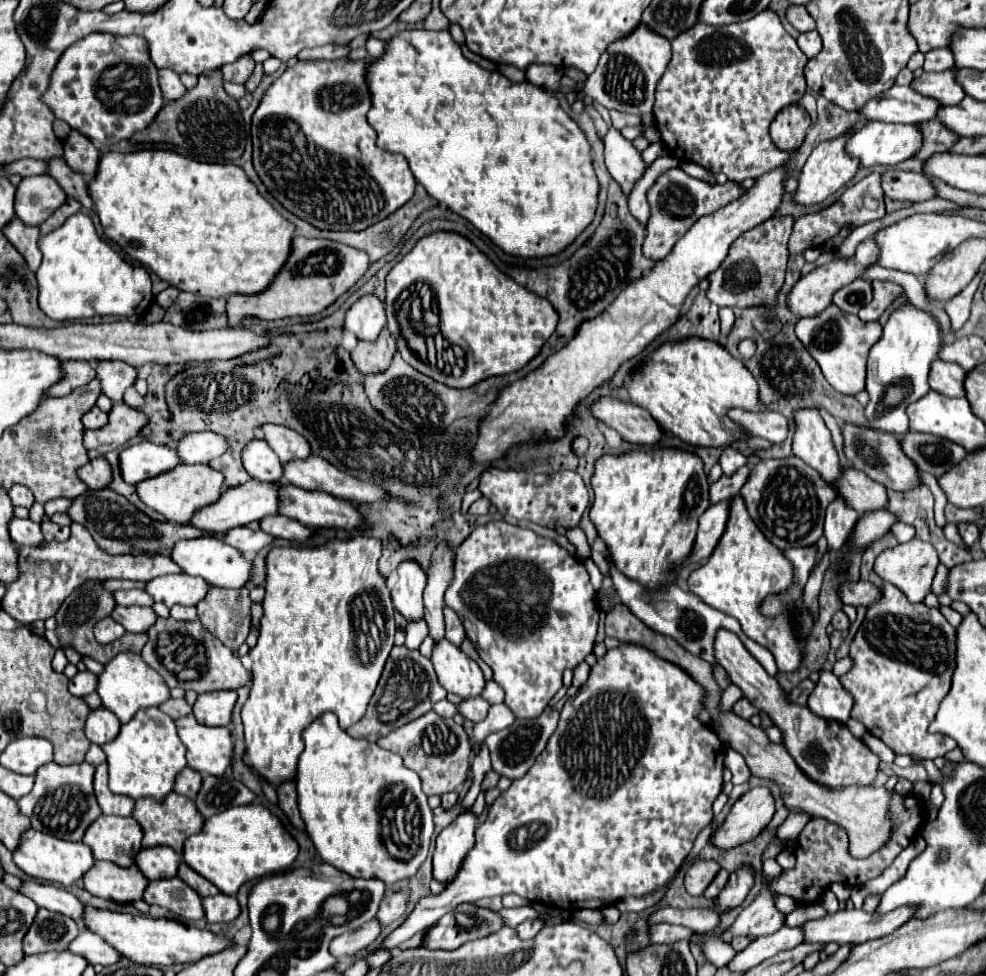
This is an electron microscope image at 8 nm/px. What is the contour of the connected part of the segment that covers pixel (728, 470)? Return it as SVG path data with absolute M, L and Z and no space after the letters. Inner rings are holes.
M726 446L724 450L722 450L722 456L720 456L720 466L722 466L722 470L724 470L724 474L726 476L732 476L738 468L742 468L742 466L746 466L746 456L742 456L734 446Z

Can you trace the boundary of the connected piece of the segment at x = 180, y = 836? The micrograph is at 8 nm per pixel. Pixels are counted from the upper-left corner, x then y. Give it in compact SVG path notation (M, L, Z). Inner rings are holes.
M170 792L162 802L154 802L154 800L136 800L136 806L132 810L132 818L138 820L144 838L142 838L142 846L168 846L174 852L182 852L184 840L196 832L200 832L204 818L200 816L200 812L196 810L194 802L186 796L180 796L176 792Z

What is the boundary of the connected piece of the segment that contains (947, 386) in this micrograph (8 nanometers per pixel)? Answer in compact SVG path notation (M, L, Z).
M936 360L932 362L928 384L932 390L944 396L964 396L964 376L966 370L958 364Z

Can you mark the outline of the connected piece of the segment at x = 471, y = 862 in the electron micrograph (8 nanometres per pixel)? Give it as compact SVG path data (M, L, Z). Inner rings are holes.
M622 644L620 648L608 650L608 654L604 658L600 658L596 662L596 666L592 666L588 682L580 688L580 692L572 698L572 702L568 702L564 714L560 716L556 732L548 740L548 748L536 758L532 768L520 780L514 780L512 786L508 790L504 790L496 798L496 802L490 806L486 822L476 828L476 844L474 844L472 852L468 852L468 856L464 858L462 868L456 874L456 878L452 880L452 884L448 884L446 890L442 890L438 896L422 898L416 904L416 908L412 910L412 914L406 918L406 922L402 926L398 926L384 940L384 948L394 948L394 946L402 944L404 940L412 938L416 932L428 930L432 924L436 924L436 920L440 920L446 912L452 912L458 904L464 904L464 902L474 904L480 898L518 894L518 896L524 896L532 902L572 912L572 910L582 910L582 908L600 910L600 908L612 906L614 902L618 902L624 896L644 896L644 894L650 894L658 888L664 888L672 880L672 876L678 870L678 866L682 864L682 860L692 850L698 832L712 822L712 802L722 792L722 766L724 766L722 758L724 758L726 748L718 740L716 732L712 732L712 728L704 726L696 718L696 714L704 710L702 698L704 698L704 690L682 668L654 656L650 650L634 646L634 644Z

